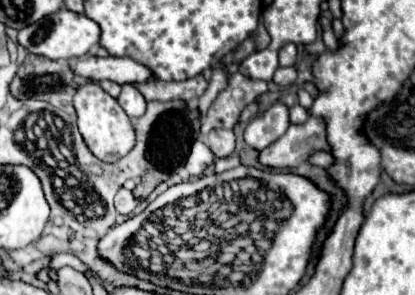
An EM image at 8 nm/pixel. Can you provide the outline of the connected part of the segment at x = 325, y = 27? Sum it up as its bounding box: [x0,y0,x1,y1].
[320,17,338,51]

